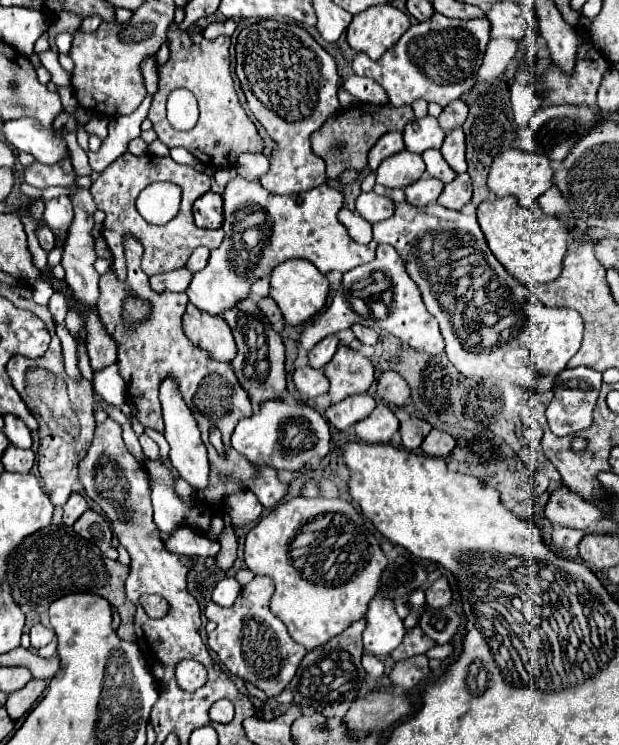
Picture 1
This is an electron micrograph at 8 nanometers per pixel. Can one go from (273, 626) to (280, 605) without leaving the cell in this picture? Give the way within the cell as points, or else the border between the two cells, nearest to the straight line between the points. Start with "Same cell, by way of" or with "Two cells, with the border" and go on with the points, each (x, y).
Two cells, with the border (255, 575), (271, 577), (275, 586), (275, 592), (270, 602), (271, 611), (287, 626), (289, 635), (297, 643), (303, 645), (308, 652)

